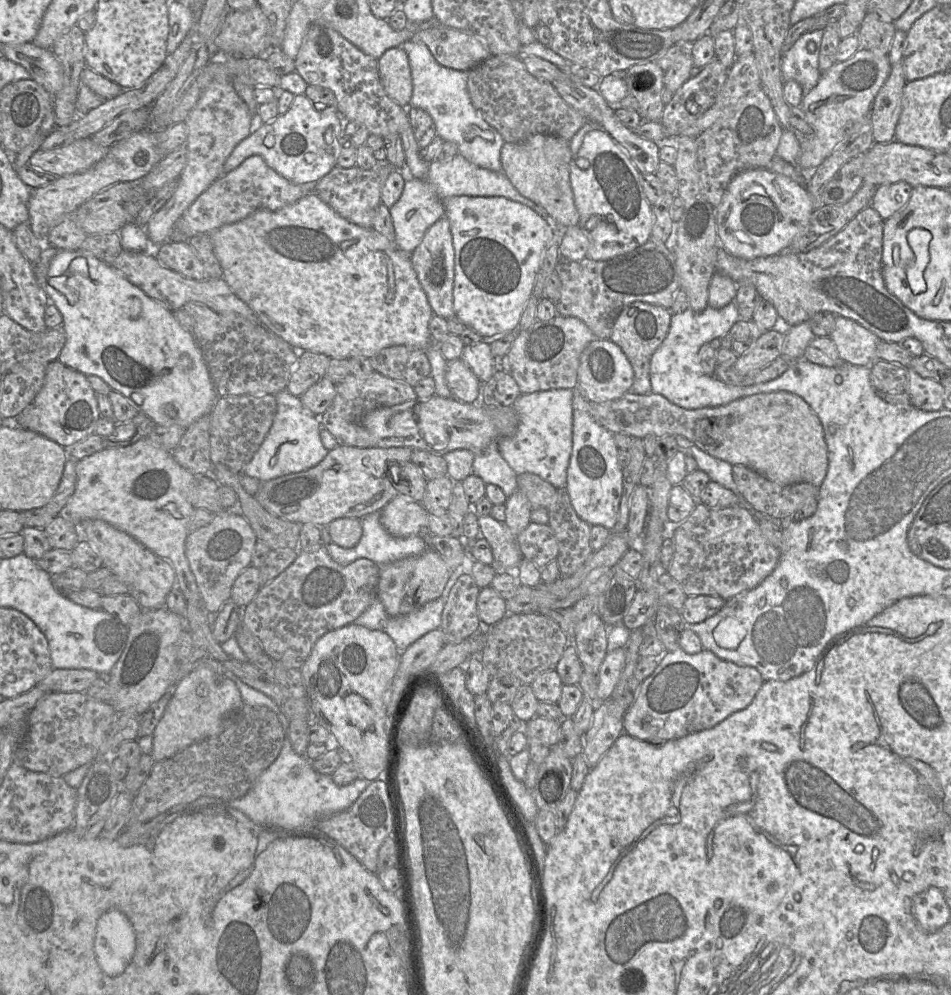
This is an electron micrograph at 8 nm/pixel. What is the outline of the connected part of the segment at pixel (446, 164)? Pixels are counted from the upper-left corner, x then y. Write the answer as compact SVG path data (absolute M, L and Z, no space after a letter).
M457 154L448 161L433 160L429 164L428 175L425 179L413 178L406 181L399 200L389 208L395 228L395 245L404 254L411 255L421 243L426 231L445 215L443 199L451 196L501 196L519 202L531 208L540 215L550 228L557 229L557 223L540 206L522 196L512 185L503 171L492 171L479 167L462 155Z

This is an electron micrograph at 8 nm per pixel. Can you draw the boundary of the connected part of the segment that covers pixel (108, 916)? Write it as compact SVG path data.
M113 909L100 916L96 924L94 951L102 971L109 976L122 974L135 952L135 933L129 919Z

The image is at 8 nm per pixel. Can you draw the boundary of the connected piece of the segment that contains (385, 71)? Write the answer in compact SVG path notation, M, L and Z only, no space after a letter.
M402 47L386 50L378 59L379 75L387 95L403 107L410 107L413 82L408 55Z

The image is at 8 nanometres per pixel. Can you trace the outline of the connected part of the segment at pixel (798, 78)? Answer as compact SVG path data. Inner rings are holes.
M823 30L802 34L781 57L783 81L798 82L803 89L803 96L817 85L820 78L818 65L822 36Z

